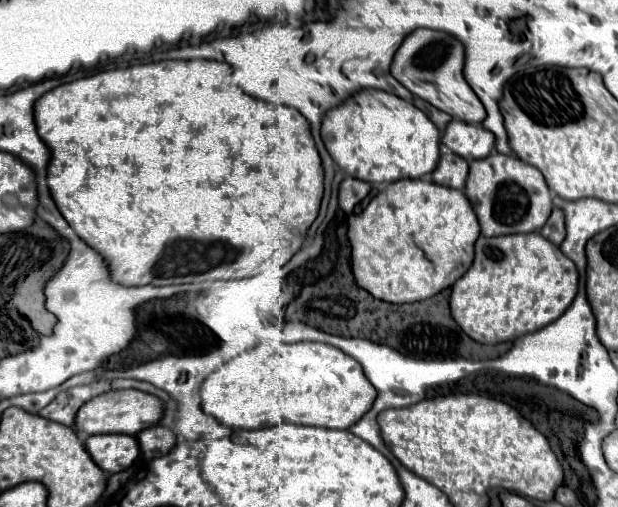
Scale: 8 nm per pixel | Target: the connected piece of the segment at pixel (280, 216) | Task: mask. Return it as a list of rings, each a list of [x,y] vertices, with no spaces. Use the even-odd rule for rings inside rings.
[[[159,61],[149,65],[133,65],[127,69],[103,71],[91,77],[83,77],[45,93],[35,103],[35,123],[39,137],[51,149],[47,183],[51,195],[73,227],[73,231],[99,251],[111,265],[113,279],[127,285],[177,285],[199,283],[217,279],[245,279],[259,273],[261,267],[283,267],[295,251],[299,251],[305,231],[317,219],[323,199],[323,163],[317,153],[309,121],[287,105],[271,105],[243,93],[231,81],[231,65],[221,61]]]

